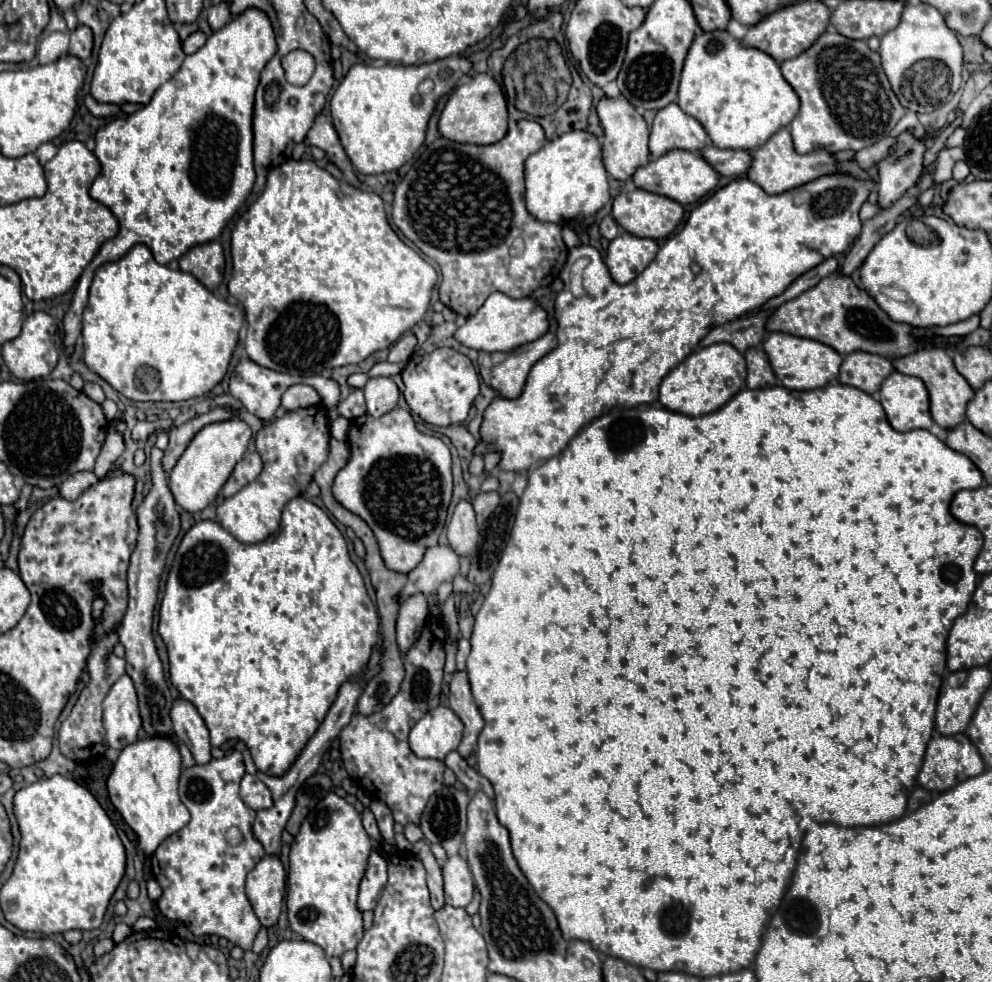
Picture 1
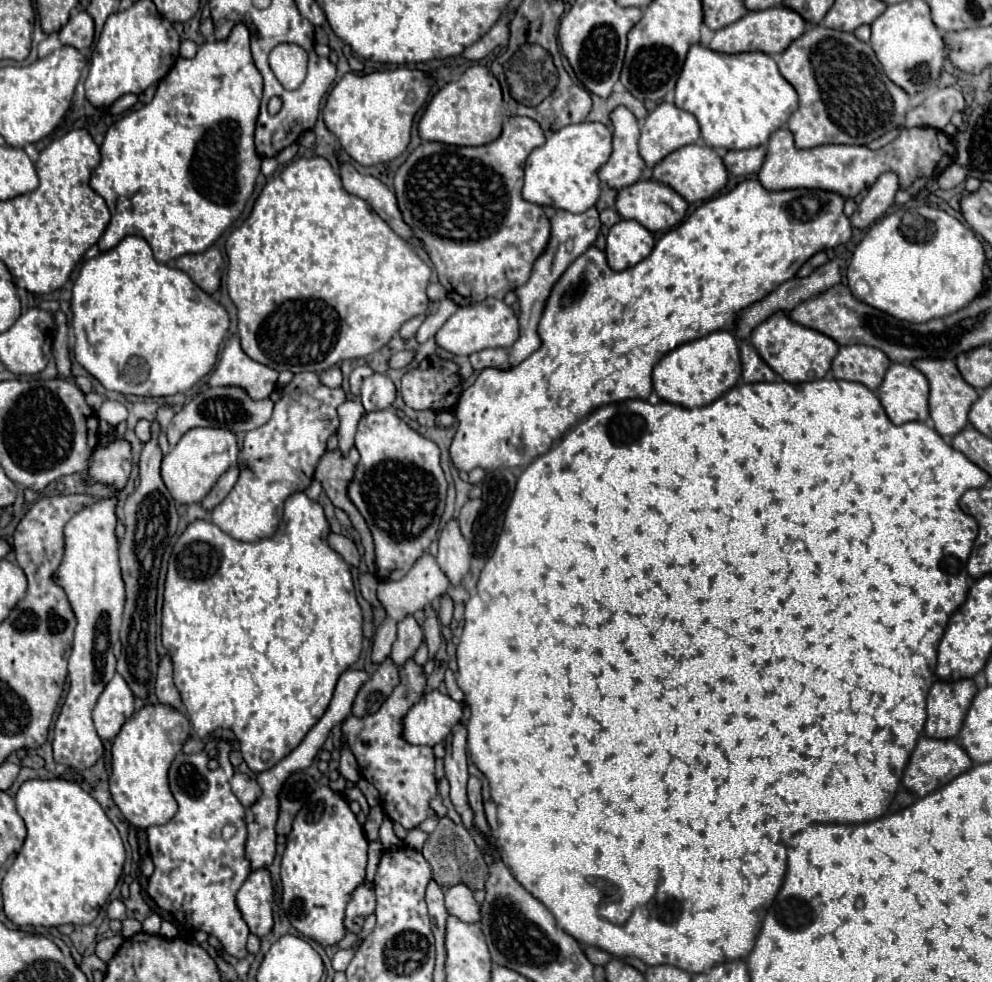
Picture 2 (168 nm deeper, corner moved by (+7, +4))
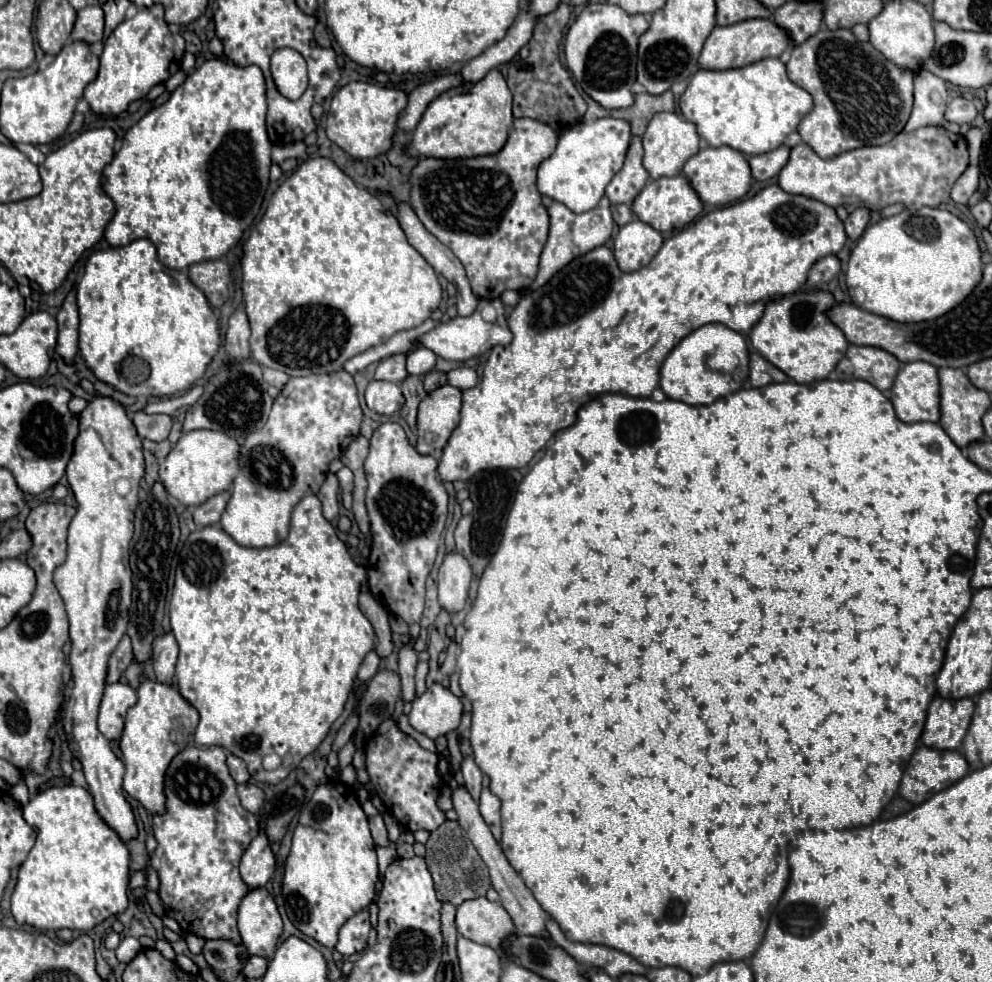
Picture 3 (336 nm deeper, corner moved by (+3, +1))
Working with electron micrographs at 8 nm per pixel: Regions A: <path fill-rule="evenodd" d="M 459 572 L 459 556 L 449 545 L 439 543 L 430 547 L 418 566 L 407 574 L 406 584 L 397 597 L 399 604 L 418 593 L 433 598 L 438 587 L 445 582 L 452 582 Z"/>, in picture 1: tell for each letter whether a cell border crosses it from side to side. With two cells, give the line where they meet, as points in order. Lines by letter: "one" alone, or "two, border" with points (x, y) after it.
A: one

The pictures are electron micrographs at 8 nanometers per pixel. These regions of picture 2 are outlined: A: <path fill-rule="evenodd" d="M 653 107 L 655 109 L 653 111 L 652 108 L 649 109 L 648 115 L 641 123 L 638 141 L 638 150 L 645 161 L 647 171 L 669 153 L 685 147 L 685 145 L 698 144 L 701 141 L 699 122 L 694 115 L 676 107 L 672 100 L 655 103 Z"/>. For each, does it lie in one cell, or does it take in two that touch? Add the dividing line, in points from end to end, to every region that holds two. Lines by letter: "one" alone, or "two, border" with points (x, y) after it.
A: one

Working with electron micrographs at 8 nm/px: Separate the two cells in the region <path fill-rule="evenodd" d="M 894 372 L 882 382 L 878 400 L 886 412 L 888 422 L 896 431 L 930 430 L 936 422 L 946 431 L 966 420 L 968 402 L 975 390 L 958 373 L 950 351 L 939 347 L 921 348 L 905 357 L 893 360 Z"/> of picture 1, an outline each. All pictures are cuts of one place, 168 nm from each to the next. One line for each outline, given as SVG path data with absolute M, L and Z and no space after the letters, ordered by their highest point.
M939 347L921 348L905 357L893 360L895 371L922 379L928 389L930 414L942 429L954 429L966 420L968 402L974 398L975 390L958 373L950 351Z
M894 370L882 382L877 397L896 431L930 430L935 423L930 414L928 389L918 377Z

